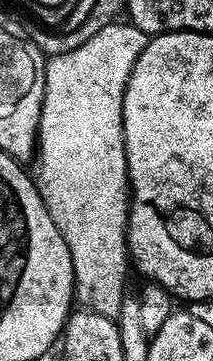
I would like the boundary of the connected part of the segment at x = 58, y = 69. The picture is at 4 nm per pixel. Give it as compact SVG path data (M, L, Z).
M116 20L100 29L85 44L69 54L50 57L45 64L45 103L37 129L35 151L37 190L49 207L49 218L61 229L68 244L75 279L75 298L84 309L97 308L99 316L116 319L121 299L126 297L125 262L127 266L127 227L131 183L125 137L123 136L123 96L135 60L148 44L150 35L128 20Z

